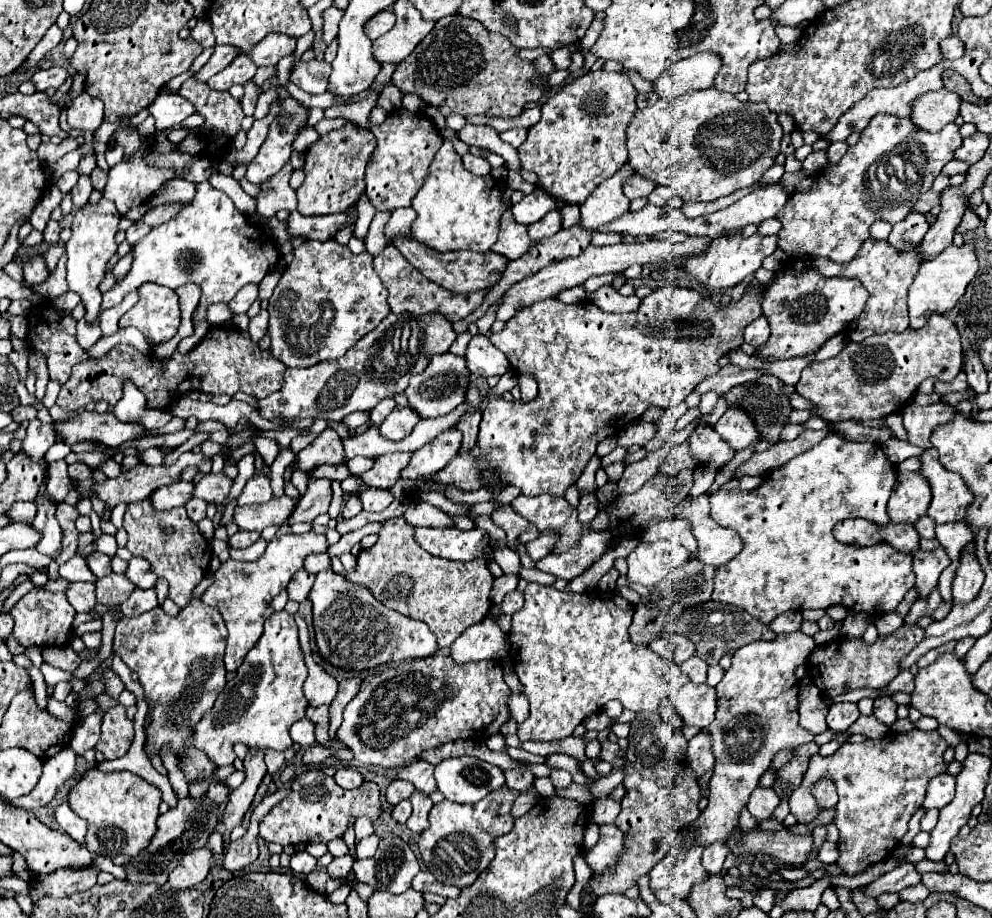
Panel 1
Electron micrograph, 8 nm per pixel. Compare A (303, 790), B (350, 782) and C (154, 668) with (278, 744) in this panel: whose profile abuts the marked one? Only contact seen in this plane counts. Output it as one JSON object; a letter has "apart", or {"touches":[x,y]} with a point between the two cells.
{"A":"apart","B":"apart","C":{"touches":[203,715]}}

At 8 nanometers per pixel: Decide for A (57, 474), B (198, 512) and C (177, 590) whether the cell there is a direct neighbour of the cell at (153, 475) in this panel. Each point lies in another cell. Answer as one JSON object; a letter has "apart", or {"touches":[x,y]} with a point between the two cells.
{"A":"apart","B":"apart","C":{"touches":[137,500]}}

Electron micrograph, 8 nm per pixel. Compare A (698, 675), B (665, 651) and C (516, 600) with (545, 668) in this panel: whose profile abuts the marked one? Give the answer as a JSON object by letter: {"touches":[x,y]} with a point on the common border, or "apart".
{"A":{"touches":[684,672]},"B":{"touches":[659,654]},"C":{"touches":[522,605]}}

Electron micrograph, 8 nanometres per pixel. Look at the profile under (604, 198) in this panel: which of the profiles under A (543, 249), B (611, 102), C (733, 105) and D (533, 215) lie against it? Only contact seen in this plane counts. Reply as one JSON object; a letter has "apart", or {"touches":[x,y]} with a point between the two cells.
{"A":{"touches":[585,227]},"B":{"touches":[602,181]},"C":{"touches":[630,166]},"D":"apart"}

